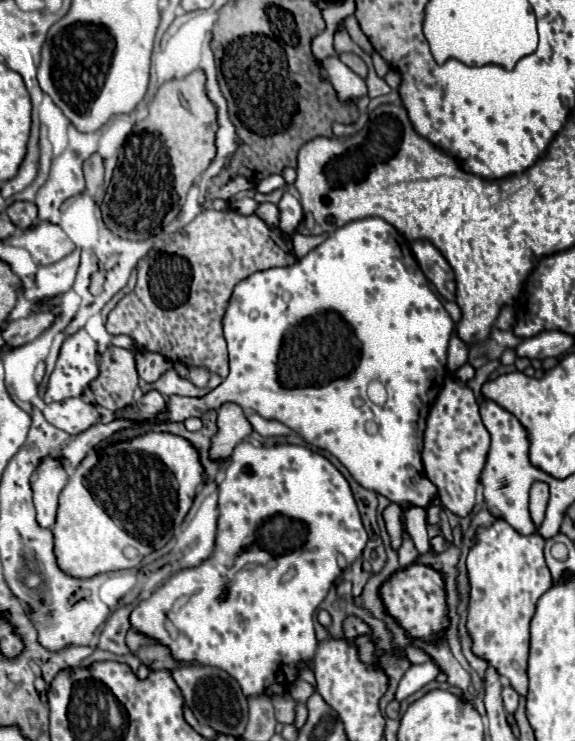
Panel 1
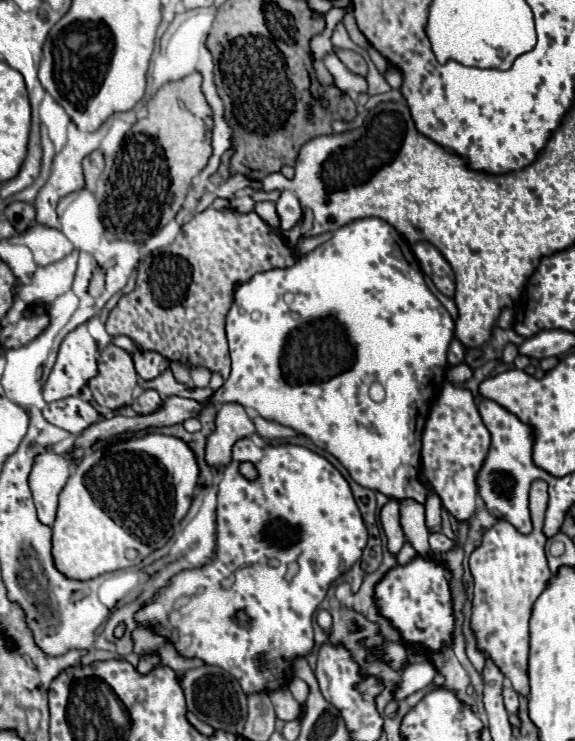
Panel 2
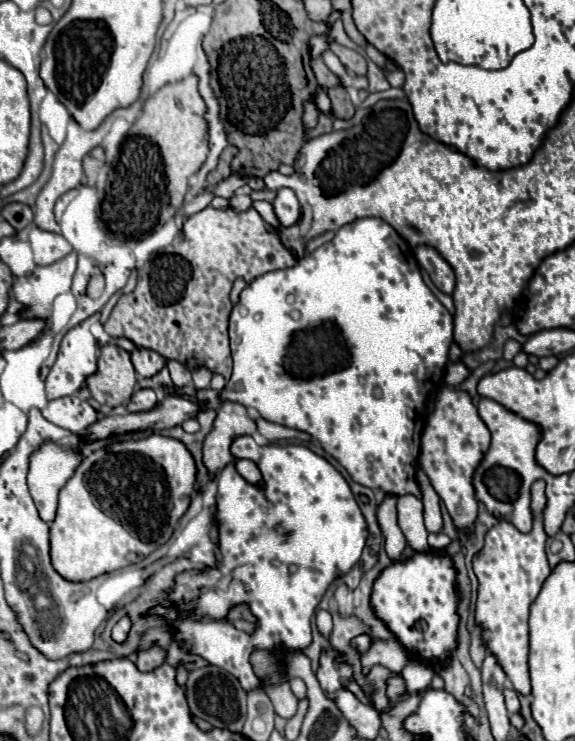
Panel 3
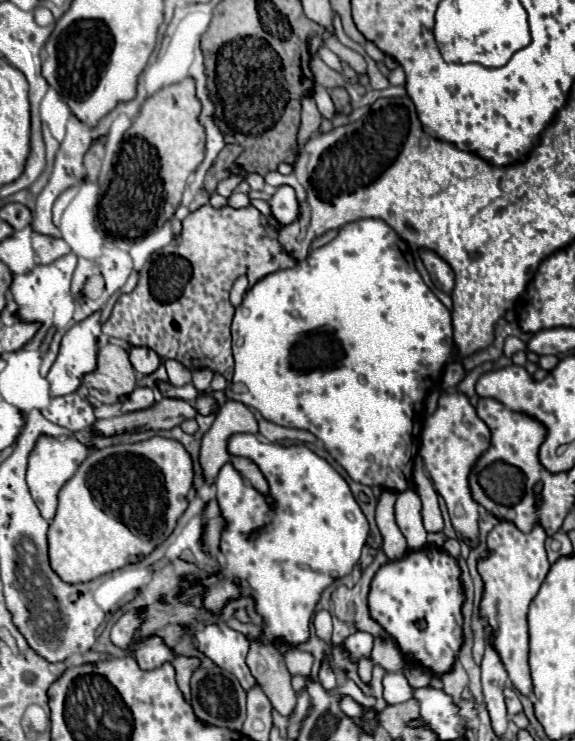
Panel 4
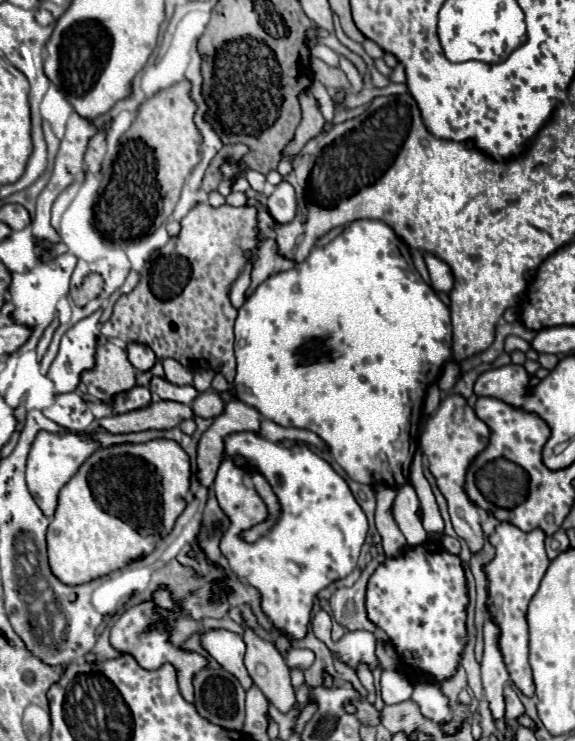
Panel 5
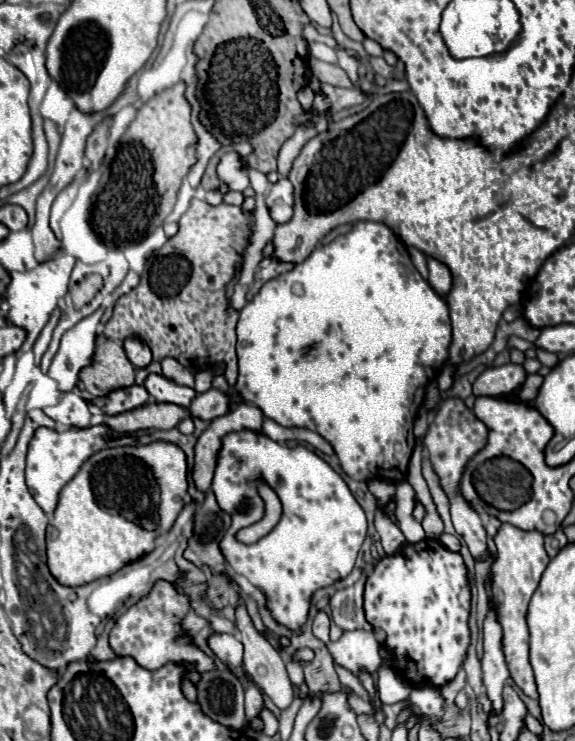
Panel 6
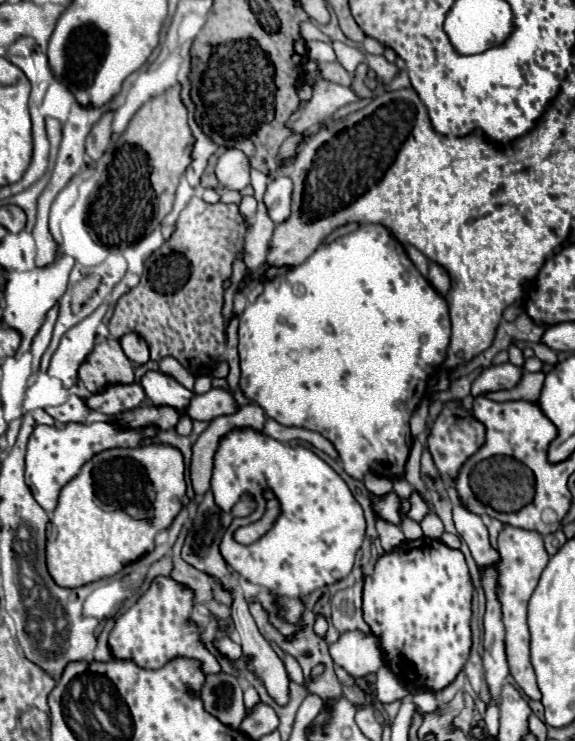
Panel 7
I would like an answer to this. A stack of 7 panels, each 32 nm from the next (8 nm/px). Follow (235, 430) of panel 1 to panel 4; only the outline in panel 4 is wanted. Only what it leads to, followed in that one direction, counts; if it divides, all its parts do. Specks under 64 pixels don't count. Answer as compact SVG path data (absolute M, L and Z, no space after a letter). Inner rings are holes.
M228 400L220 406L212 428L202 438L200 464L204 468L206 482L212 484L224 464L230 462L228 440L234 434L256 434L258 424L254 414L240 402Z

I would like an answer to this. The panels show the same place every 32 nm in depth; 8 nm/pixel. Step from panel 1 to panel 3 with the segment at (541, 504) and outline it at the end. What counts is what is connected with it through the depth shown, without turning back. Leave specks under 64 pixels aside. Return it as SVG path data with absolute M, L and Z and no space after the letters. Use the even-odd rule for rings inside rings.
M538 480L531 487L531 509L533 513L532 532L518 532L508 520L500 520L494 528L486 532L484 548L474 554L472 568L478 578L476 596L476 626L482 630L482 640L488 652L496 656L498 664L514 684L514 690L528 696L530 676L528 666L530 604L540 594L546 578L550 576L550 566L546 560L546 534L544 534L542 512L546 505L546 484Z

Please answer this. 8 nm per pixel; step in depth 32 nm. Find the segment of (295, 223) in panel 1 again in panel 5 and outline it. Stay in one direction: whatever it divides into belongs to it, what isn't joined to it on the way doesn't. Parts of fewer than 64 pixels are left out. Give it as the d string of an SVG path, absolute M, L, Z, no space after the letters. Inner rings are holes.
M280 182L270 194L270 198L266 200L266 204L268 204L270 216L278 224L288 224L296 216L296 196L294 196L294 188L288 182Z

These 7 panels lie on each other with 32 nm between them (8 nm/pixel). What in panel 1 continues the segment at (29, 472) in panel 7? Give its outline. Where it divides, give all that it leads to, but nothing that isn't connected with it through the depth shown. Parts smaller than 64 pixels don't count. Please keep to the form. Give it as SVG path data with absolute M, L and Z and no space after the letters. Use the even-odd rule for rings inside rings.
M46 458L38 468L38 478L32 484L36 520L42 528L52 528L56 522L58 496L66 486L66 468L60 460Z

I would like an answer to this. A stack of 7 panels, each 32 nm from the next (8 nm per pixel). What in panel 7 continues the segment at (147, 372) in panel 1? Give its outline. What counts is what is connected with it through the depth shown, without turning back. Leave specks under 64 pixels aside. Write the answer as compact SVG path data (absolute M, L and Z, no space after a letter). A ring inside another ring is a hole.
M126 334L126 336L122 336L120 344L122 344L124 354L130 358L130 362L134 362L134 364L140 366L140 364L146 364L150 360L148 346L146 346L146 342L138 334Z

